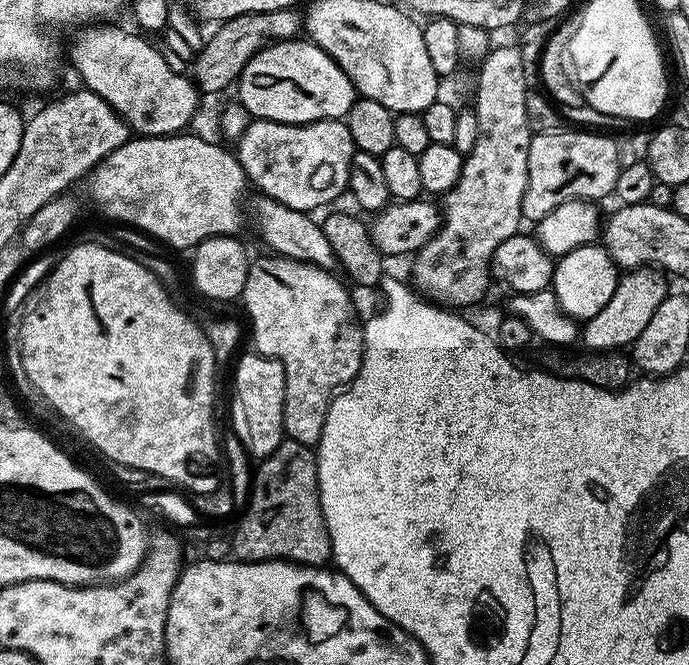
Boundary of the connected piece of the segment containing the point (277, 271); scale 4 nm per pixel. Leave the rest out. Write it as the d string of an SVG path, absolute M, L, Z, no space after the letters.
M267 254L261 260L253 259L248 265L248 277L244 287L242 305L248 311L248 316L252 319L252 340L256 343L256 348L261 352L261 357L271 358L277 361L281 368L284 369L284 431L287 439L297 440L299 444L309 446L319 445L320 435L326 422L328 408L332 405L332 397L337 395L341 390L352 383L354 377L360 372L362 358L364 357L364 334L361 325L356 324L356 312L352 309L352 300L348 297L348 292L335 280L333 273L326 269L320 269L313 264L304 263L300 260L288 259L285 256Z

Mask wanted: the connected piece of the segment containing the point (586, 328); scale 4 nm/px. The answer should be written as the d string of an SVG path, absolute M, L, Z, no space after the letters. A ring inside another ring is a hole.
M652 266L625 271L617 279L610 302L606 302L606 306L602 306L602 310L598 310L594 318L583 321L582 340L584 336L585 344L583 347L588 350L624 350L635 344L638 334L642 334L650 318L654 318L654 310L658 310L658 306L664 301L666 295L664 279L665 273Z

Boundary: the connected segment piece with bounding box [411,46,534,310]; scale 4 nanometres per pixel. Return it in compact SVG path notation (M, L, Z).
M493 47L478 65L480 77L476 80L476 104L474 104L475 114L482 122L478 140L474 148L465 155L458 182L442 197L442 223L439 232L415 253L411 261L412 276L417 284L415 287L428 290L437 296L435 297L437 301L445 300L440 302L456 310L466 304L478 303L487 294L488 283L493 283L494 280L492 256L507 245L504 243L519 230L520 224L522 225L522 198L528 185L528 151L534 135L528 126L526 114L530 86L524 78L520 48Z

